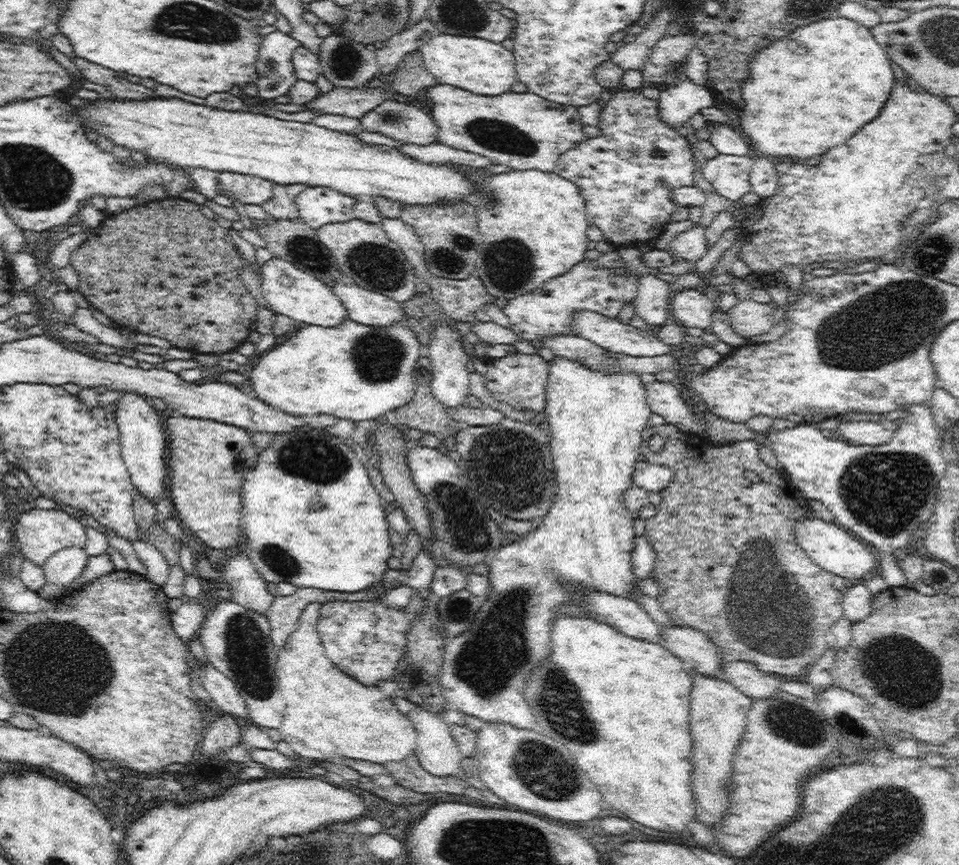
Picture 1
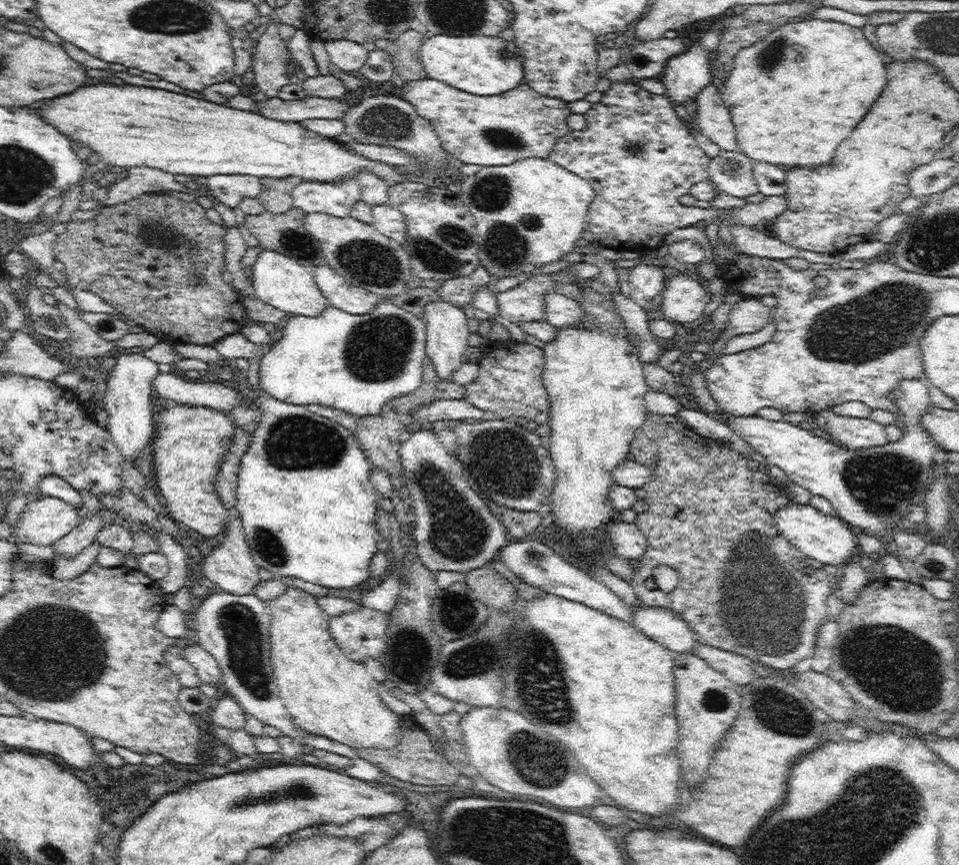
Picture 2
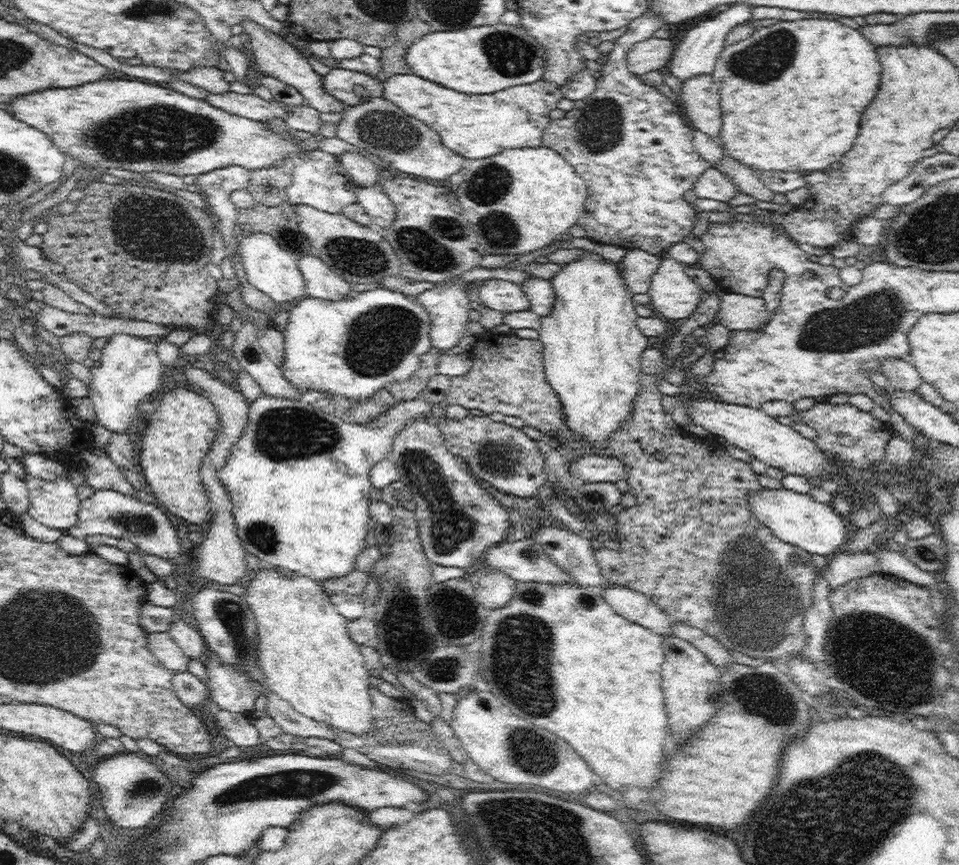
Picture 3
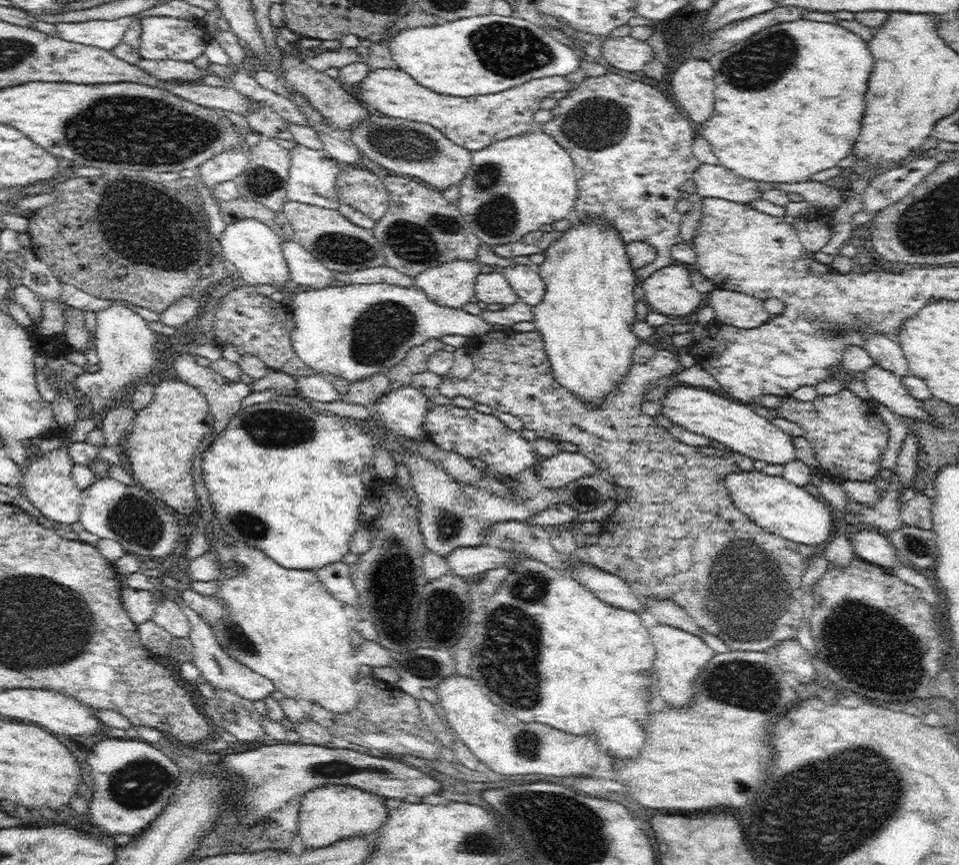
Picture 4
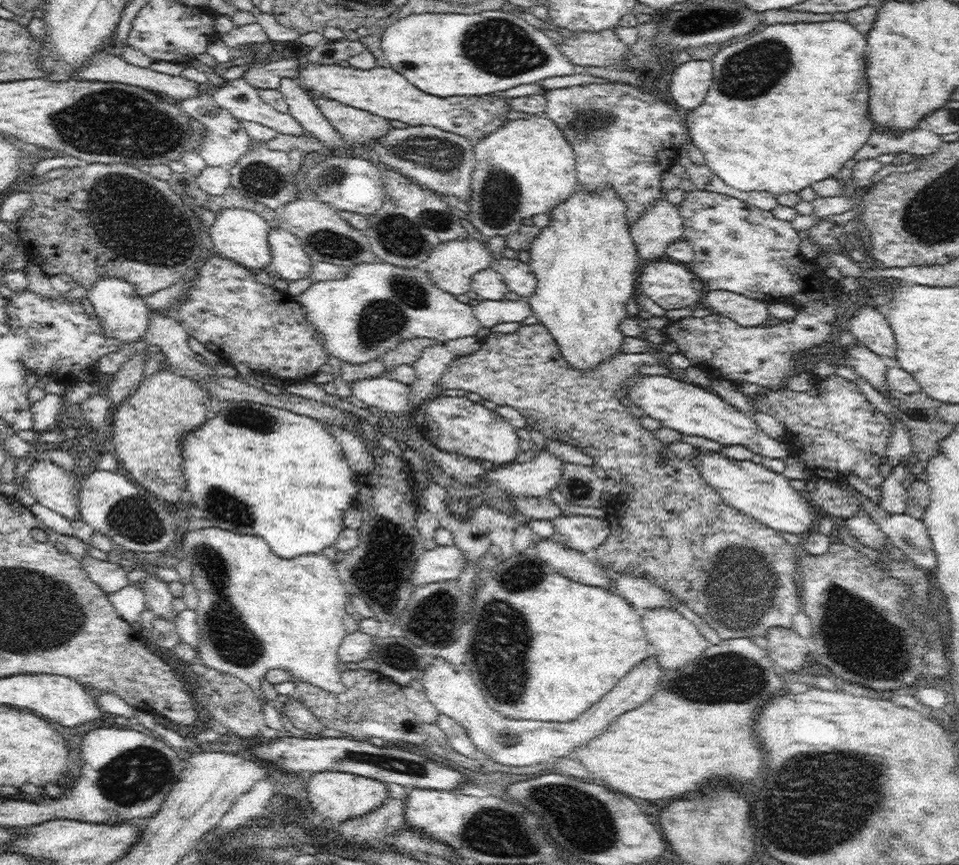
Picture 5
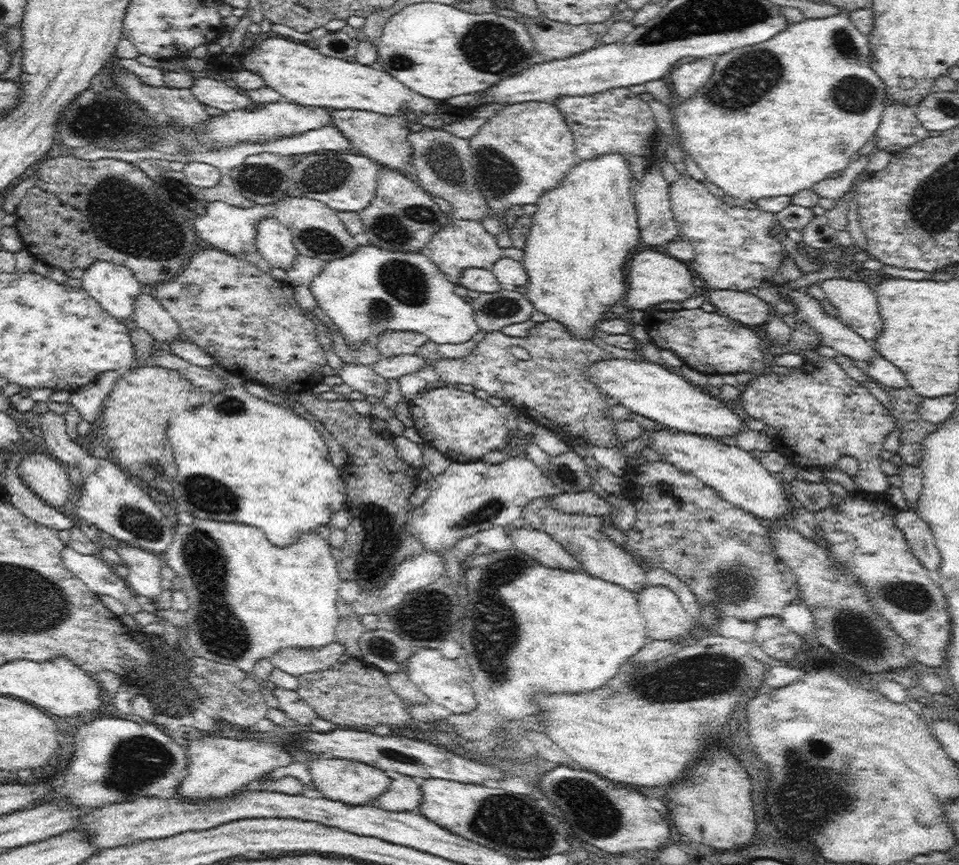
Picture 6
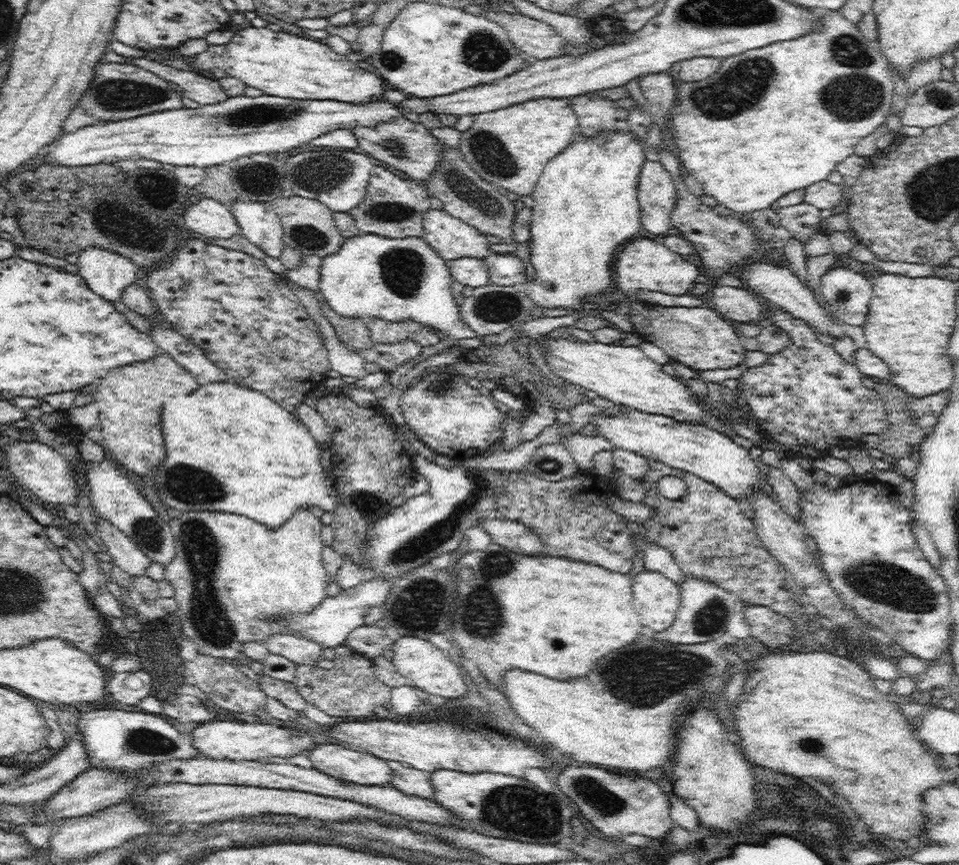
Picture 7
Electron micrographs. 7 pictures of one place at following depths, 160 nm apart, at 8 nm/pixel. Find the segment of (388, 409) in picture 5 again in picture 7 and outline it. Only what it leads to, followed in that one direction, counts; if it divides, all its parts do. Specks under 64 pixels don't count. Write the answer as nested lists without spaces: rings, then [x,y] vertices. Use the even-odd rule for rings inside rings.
[[[334,338],[326,342],[326,348],[331,368],[336,370],[336,372],[340,372],[344,378],[352,376],[358,380],[366,375],[364,366],[367,362],[360,353],[348,349],[342,341],[338,342]]]

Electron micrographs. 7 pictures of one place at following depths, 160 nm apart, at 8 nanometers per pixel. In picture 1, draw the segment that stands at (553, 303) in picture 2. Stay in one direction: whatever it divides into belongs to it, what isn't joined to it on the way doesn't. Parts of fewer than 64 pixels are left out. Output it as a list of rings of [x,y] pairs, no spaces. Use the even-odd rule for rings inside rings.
[[[583,310],[573,314],[571,324],[575,334],[580,335],[586,340],[591,340],[594,344],[618,354],[628,356],[658,356],[670,352],[670,347],[664,341],[660,340],[655,330],[641,330],[628,323],[622,323],[618,318],[610,318],[598,312]]]

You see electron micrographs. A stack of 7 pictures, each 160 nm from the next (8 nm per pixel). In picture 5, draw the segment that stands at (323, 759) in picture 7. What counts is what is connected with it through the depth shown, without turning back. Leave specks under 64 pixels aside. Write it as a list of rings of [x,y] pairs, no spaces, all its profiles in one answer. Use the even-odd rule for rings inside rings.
[[[324,771],[309,775],[307,782],[308,810],[319,812],[325,819],[344,822],[345,820],[372,812],[388,798],[388,785],[378,779],[348,772]]]

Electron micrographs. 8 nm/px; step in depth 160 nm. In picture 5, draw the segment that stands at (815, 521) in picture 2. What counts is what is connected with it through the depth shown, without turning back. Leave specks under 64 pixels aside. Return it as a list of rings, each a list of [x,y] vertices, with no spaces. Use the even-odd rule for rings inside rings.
[[[699,450],[695,456],[696,469],[702,479],[708,483],[722,499],[733,509],[747,516],[754,517],[756,521],[774,529],[776,532],[786,532],[803,536],[809,535],[821,528],[812,521],[819,518],[804,493],[800,493],[792,486],[788,478],[782,473],[776,473],[766,469],[762,463],[754,463],[751,460],[734,460],[716,451]]]

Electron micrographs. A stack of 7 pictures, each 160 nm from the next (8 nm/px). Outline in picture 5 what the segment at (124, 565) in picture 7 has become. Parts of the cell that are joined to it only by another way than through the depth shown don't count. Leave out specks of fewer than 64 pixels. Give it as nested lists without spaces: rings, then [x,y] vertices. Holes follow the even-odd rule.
[[[149,574],[145,583],[141,583],[140,587],[144,591],[145,599],[150,604],[150,611],[154,612],[154,615],[166,617],[168,621],[175,620],[175,616],[179,612],[174,609],[175,597],[170,593],[166,581]]]

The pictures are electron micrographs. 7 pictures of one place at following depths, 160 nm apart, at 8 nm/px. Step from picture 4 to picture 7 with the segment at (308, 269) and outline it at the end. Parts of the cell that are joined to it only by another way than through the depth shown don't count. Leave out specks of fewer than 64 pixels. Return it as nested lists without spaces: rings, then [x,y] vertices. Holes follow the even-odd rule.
[[[234,201],[229,206],[240,232],[266,256],[279,258],[283,241],[283,226],[269,202]]]

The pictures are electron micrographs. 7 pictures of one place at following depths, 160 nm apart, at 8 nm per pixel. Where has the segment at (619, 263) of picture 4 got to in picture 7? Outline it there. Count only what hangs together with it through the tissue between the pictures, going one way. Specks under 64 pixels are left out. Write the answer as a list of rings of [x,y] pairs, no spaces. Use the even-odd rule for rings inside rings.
[[[602,132],[598,134],[596,138],[587,138],[580,135],[570,146],[567,146],[562,152],[559,152],[554,158],[550,159],[550,162],[544,167],[539,181],[536,183],[532,192],[533,198],[536,201],[534,207],[532,207],[530,218],[530,234],[529,240],[530,247],[530,266],[535,270],[533,280],[524,283],[525,293],[532,299],[535,305],[540,305],[546,308],[562,307],[568,310],[576,310],[582,307],[582,304],[586,302],[586,297],[589,295],[599,295],[603,292],[610,292],[612,287],[612,256],[616,252],[618,246],[626,244],[634,238],[634,234],[638,234],[643,225],[641,224],[641,212],[640,205],[636,196],[636,188],[638,188],[638,180],[642,170],[642,164],[646,160],[645,155],[646,148],[636,140],[636,136],[632,132]]]

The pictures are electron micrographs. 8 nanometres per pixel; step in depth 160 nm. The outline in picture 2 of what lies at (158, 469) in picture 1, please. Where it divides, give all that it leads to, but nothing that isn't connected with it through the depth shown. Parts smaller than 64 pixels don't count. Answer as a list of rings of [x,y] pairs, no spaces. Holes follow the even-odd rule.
[[[143,353],[118,354],[115,355],[115,360],[116,365],[109,370],[101,406],[108,413],[107,429],[115,446],[126,461],[132,461],[135,464],[136,456],[140,452],[151,452],[157,410],[150,401],[150,392],[152,392],[152,382],[160,372],[160,364],[150,360]]]

